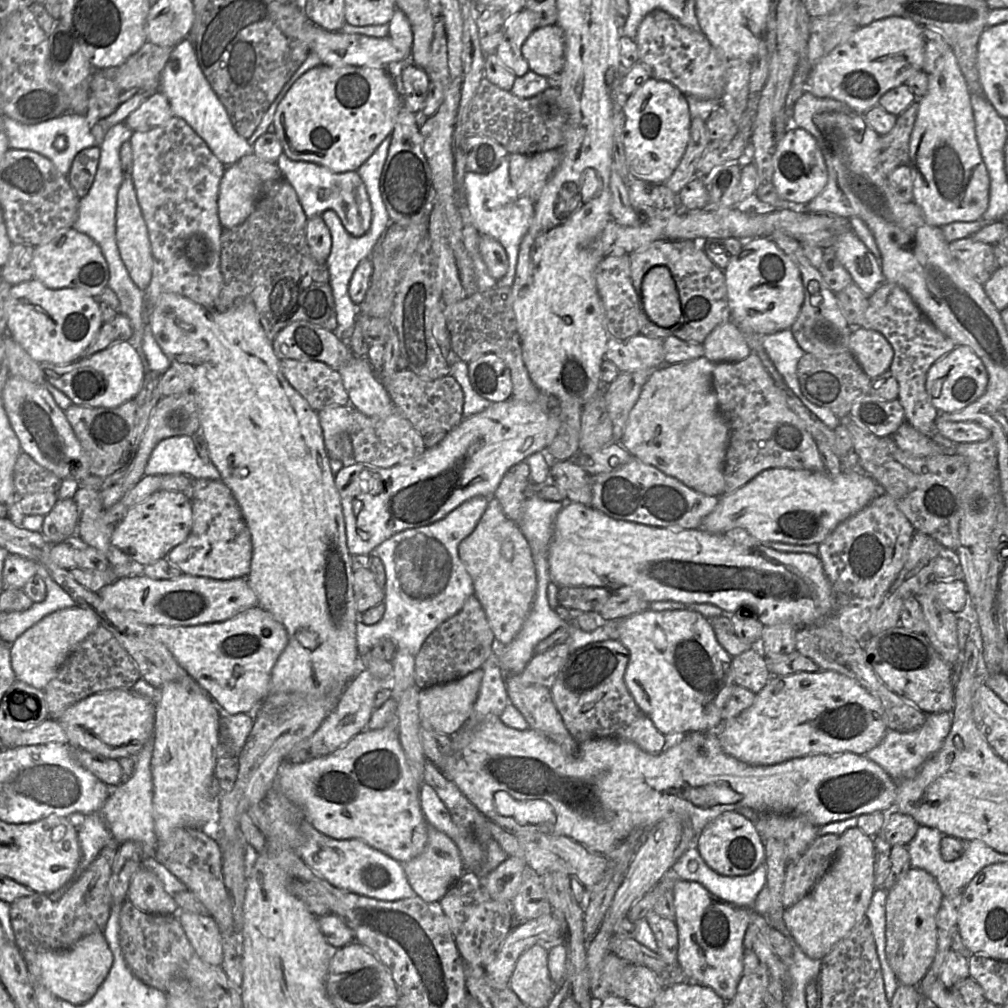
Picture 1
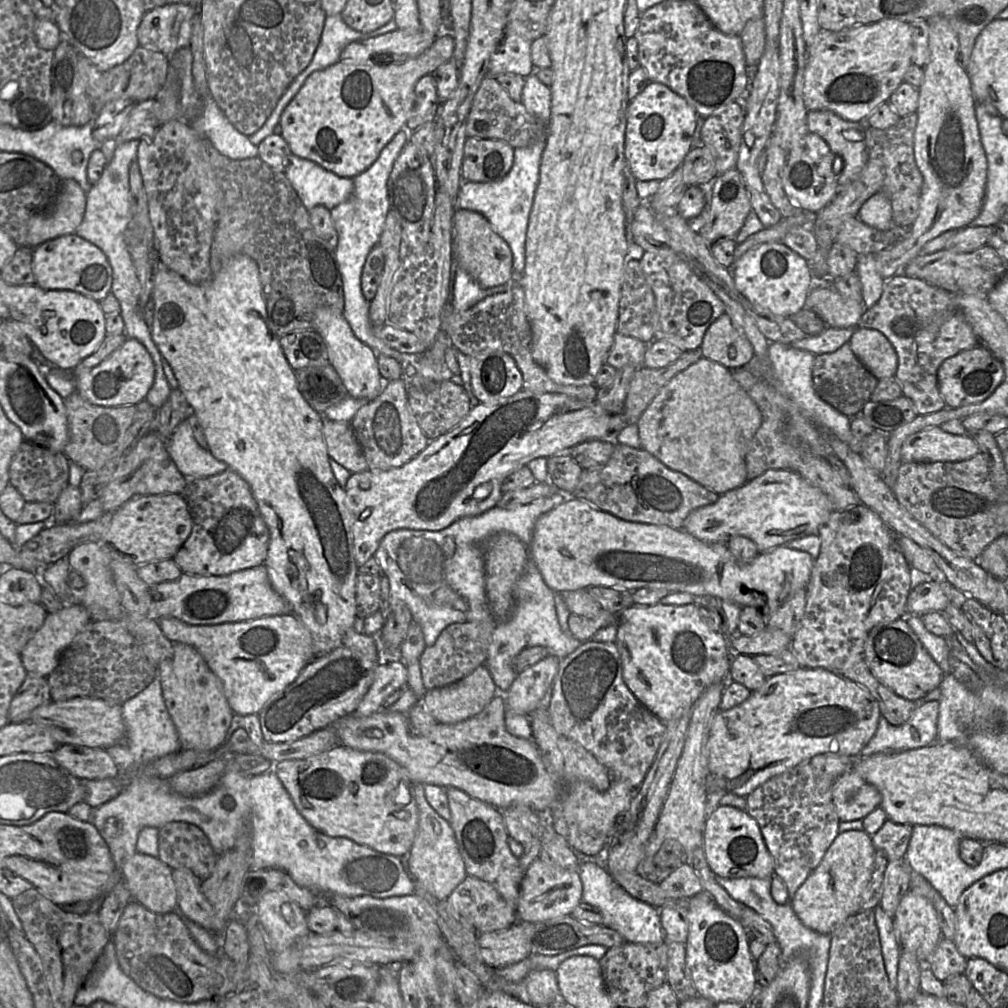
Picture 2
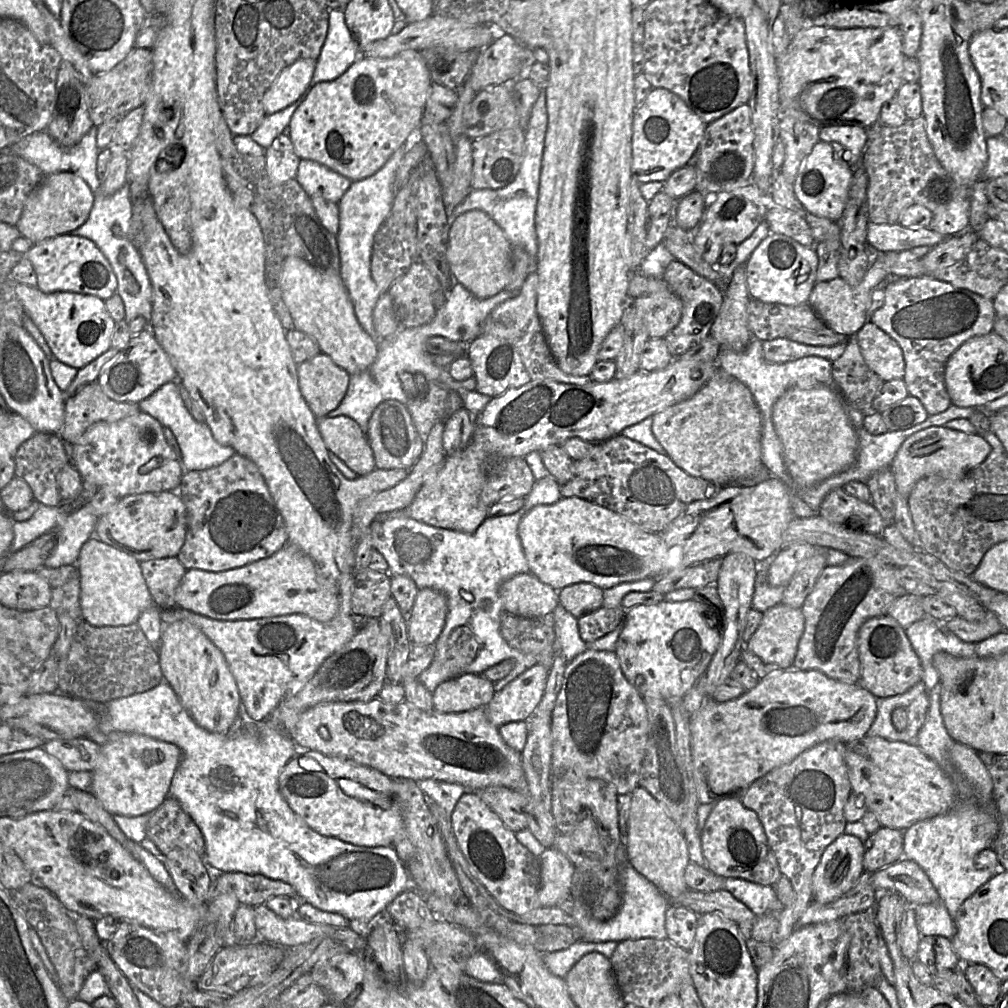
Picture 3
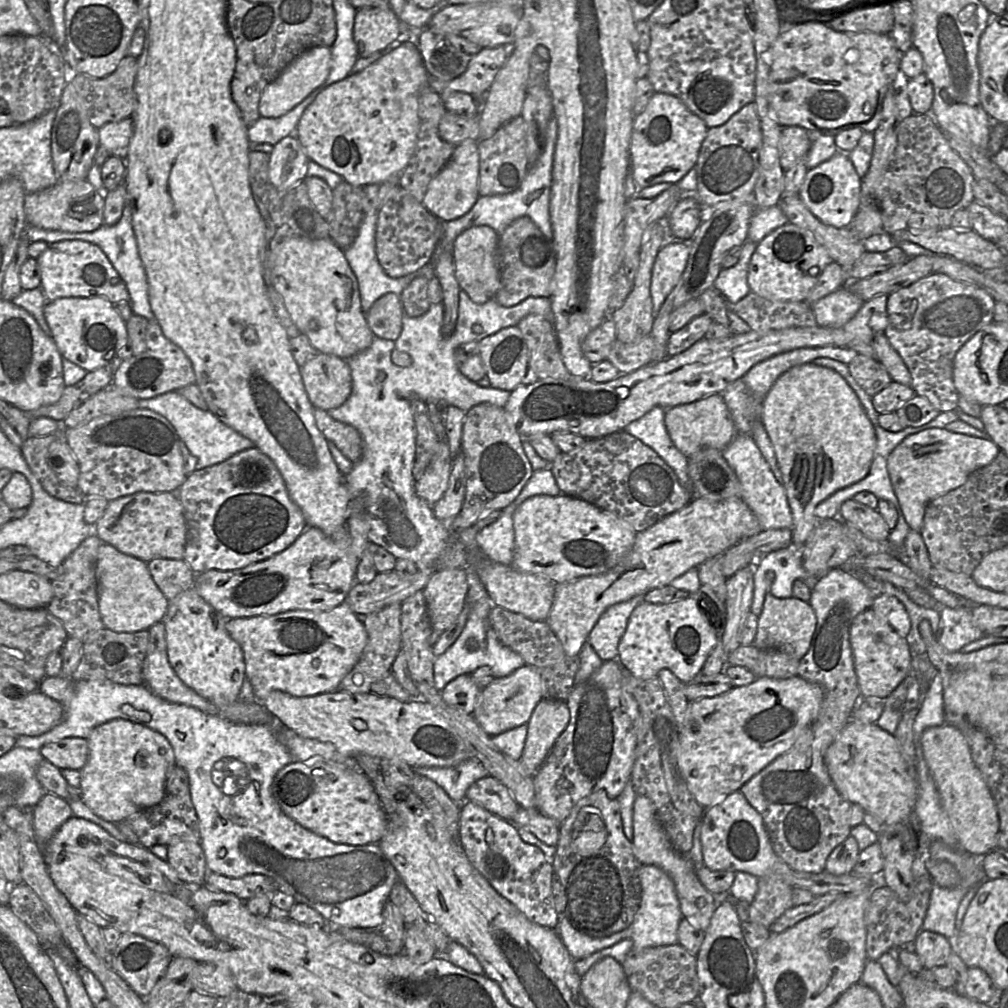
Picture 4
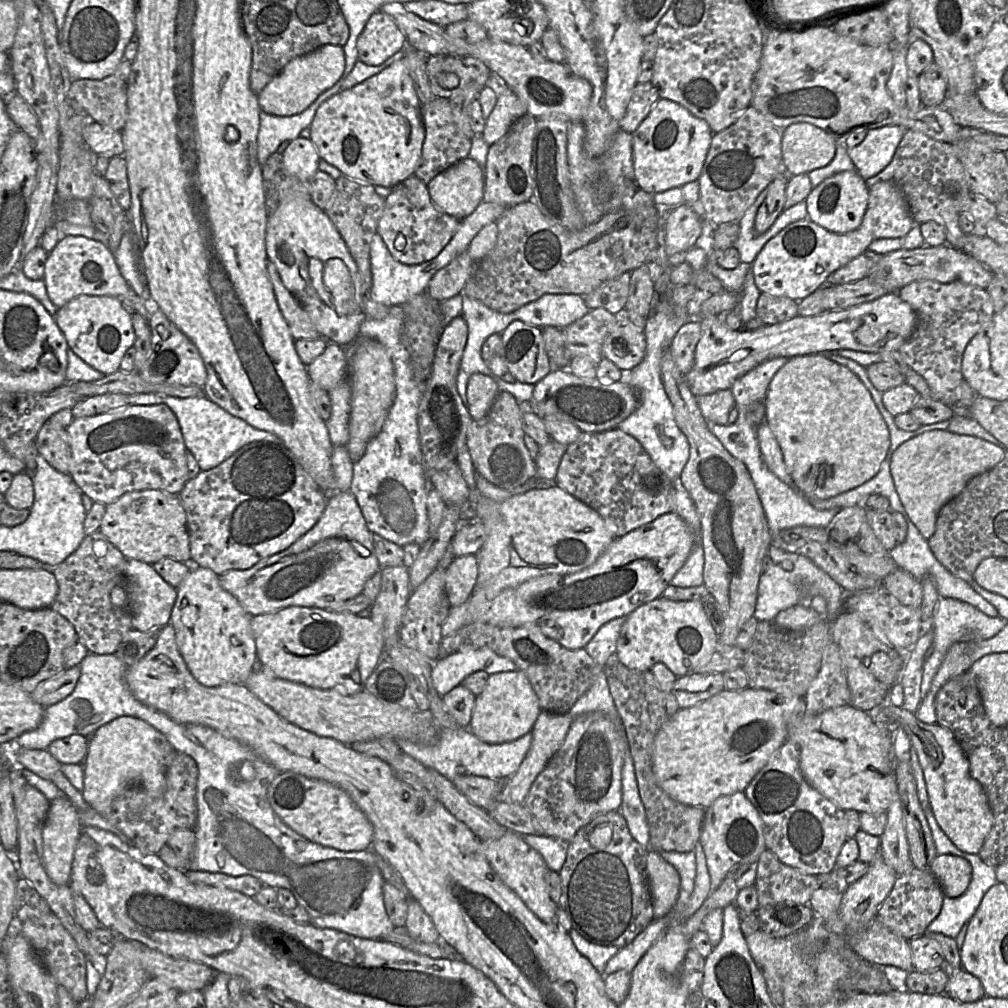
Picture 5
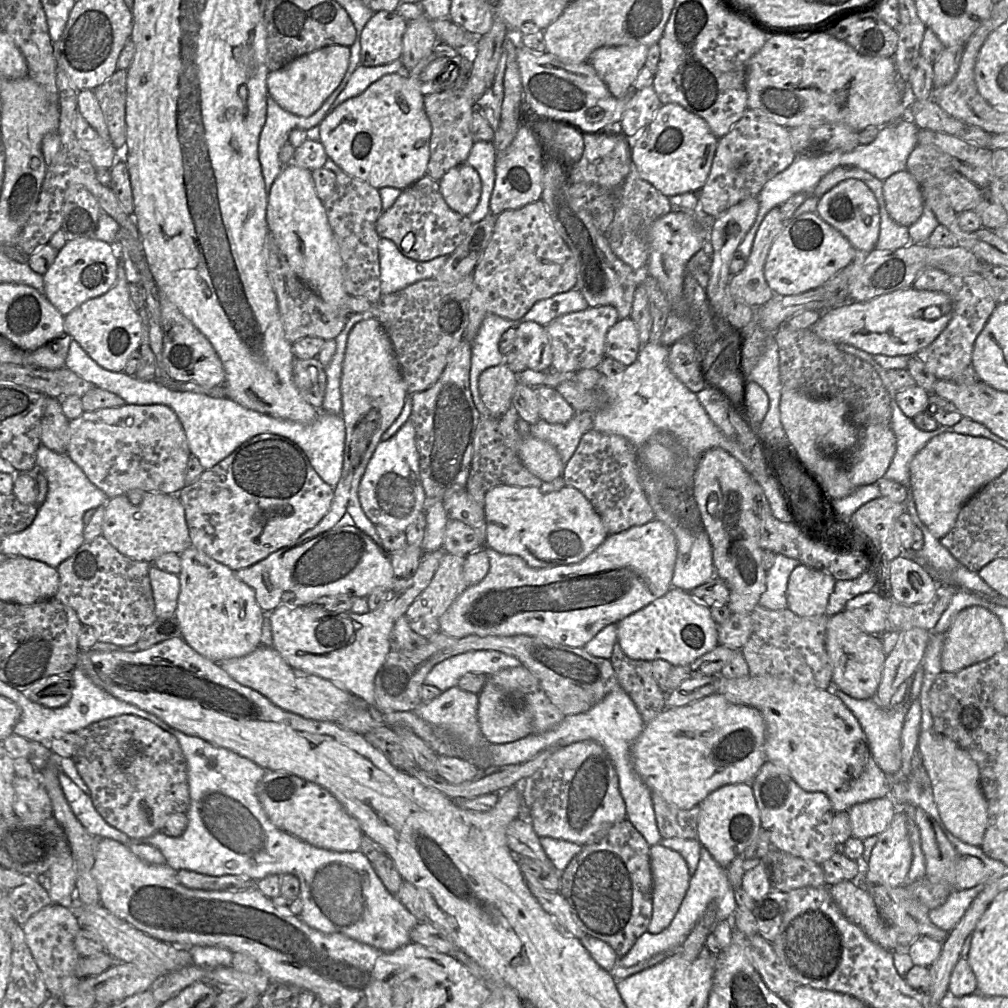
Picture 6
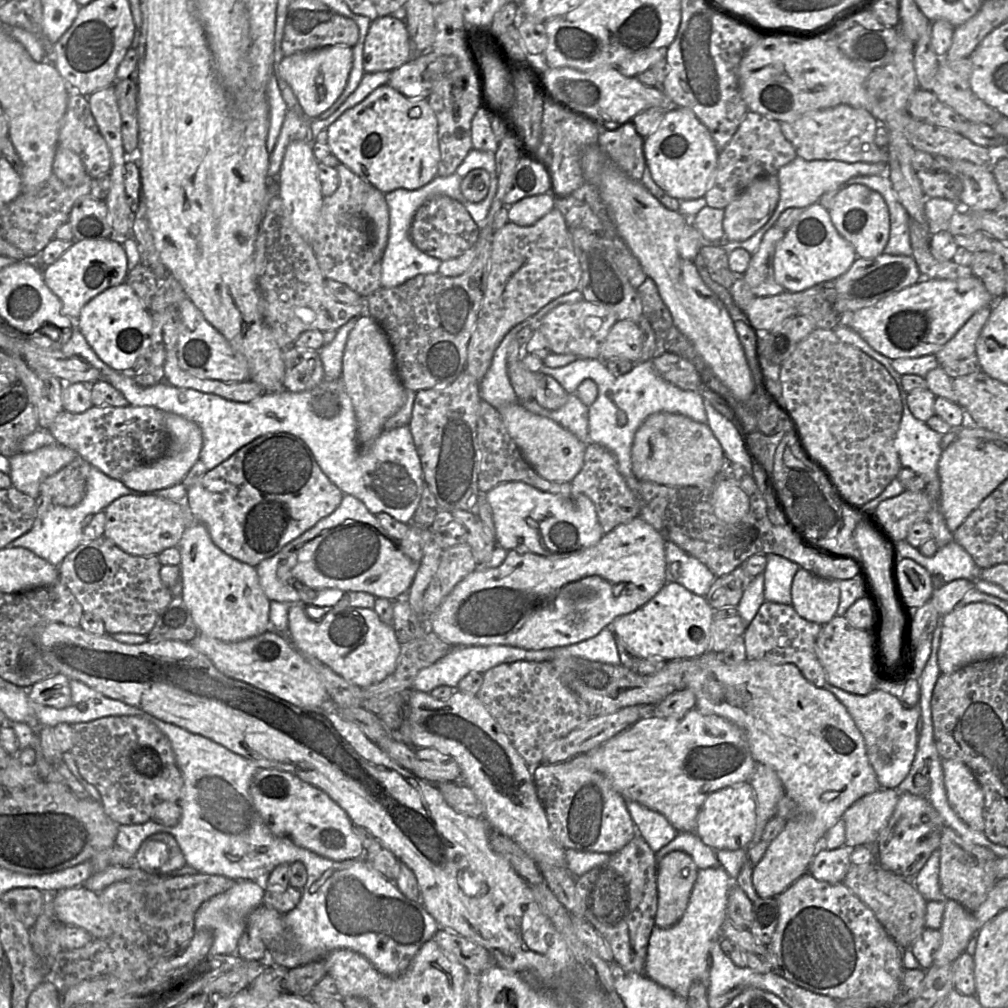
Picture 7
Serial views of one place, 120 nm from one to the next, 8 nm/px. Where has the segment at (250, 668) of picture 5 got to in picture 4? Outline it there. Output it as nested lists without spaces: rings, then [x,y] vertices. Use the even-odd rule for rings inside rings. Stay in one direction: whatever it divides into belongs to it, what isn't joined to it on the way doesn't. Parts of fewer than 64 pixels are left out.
[[[193,587],[169,601],[162,620],[171,667],[187,687],[216,707],[238,700],[246,678],[243,651],[228,634],[226,622],[227,619],[204,601]]]

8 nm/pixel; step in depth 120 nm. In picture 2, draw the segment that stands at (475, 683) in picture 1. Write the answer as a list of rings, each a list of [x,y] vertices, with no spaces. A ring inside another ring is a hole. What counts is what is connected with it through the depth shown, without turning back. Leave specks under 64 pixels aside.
[[[479,666],[453,684],[426,690],[422,702],[437,722],[455,724],[480,713],[497,693],[498,688],[489,670],[485,666]]]

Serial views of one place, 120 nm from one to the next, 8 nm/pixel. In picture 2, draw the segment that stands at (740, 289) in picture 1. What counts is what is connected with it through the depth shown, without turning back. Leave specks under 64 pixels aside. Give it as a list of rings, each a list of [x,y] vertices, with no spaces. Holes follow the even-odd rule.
[[[769,242],[746,251],[733,266],[727,267],[734,280],[737,290],[754,305],[768,309],[780,316],[790,317],[805,307],[807,295],[815,285],[810,262],[785,246],[782,242]]]

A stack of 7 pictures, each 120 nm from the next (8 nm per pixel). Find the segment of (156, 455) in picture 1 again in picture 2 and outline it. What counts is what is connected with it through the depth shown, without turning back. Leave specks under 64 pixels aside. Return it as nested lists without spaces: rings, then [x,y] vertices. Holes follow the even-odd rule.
[[[186,419],[177,425],[171,438],[166,441],[166,450],[186,478],[208,477],[219,474],[228,468],[225,462],[216,459],[207,448],[202,448],[197,443]]]

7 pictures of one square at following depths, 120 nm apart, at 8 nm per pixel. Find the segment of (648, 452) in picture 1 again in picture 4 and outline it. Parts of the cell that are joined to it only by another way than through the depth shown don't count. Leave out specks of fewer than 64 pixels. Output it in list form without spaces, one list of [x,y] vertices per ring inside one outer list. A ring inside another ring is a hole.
[[[711,394],[692,403],[666,409],[664,421],[673,444],[687,458],[703,448],[722,451],[738,434],[721,394]]]

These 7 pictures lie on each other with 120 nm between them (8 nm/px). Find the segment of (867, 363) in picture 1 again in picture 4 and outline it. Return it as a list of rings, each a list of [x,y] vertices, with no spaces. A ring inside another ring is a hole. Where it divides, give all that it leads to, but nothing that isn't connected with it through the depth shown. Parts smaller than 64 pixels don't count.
[[[885,333],[877,334],[871,344],[875,351],[875,359],[885,367],[892,380],[911,387],[911,374]]]

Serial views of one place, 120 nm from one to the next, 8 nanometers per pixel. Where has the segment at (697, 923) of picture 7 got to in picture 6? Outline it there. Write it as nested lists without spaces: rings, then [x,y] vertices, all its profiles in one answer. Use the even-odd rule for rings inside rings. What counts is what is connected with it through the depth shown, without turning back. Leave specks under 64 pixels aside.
[[[701,846],[697,869],[694,875],[691,876],[687,893],[670,925],[659,933],[651,933],[649,931],[643,933],[627,954],[620,958],[618,957],[617,964],[622,967],[631,967],[658,953],[682,945],[710,904],[716,906],[716,922],[728,920],[737,909],[734,888],[729,883],[726,869],[719,866],[708,850]]]

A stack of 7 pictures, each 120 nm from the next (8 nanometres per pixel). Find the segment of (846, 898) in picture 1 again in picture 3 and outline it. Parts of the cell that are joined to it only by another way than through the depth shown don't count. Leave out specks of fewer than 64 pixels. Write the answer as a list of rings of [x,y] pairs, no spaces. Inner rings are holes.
[[[843,833],[829,844],[812,876],[812,899],[829,903],[847,892],[864,872],[864,842]]]

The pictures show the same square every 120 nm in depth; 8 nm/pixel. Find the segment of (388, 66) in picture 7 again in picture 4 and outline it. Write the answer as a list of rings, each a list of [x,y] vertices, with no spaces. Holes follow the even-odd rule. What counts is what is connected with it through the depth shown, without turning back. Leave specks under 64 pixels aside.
[[[390,7],[357,9],[353,26],[353,39],[359,57],[366,58],[383,50],[399,35],[400,20]]]

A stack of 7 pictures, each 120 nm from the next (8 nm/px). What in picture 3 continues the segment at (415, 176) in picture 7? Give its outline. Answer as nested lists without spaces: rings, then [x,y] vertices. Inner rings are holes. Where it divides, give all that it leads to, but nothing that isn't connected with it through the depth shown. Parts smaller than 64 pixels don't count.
[[[405,50],[391,58],[360,55],[337,79],[313,86],[292,114],[287,134],[296,155],[318,162],[352,182],[372,176],[419,128],[431,84],[424,58],[417,50]]]

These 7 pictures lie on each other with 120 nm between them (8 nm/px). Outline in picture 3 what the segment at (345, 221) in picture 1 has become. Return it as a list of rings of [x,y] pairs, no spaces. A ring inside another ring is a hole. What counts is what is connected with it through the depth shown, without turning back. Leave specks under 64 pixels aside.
[[[301,159],[295,180],[309,197],[321,195],[338,203],[350,188],[352,181],[313,160]]]

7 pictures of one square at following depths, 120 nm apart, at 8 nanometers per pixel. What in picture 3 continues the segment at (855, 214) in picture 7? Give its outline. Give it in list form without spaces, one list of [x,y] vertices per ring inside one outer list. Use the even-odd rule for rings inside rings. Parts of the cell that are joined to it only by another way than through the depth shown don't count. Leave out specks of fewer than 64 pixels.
[[[819,140],[793,179],[794,192],[802,205],[812,214],[838,221],[846,208],[853,177],[853,168],[838,157],[832,144]]]

